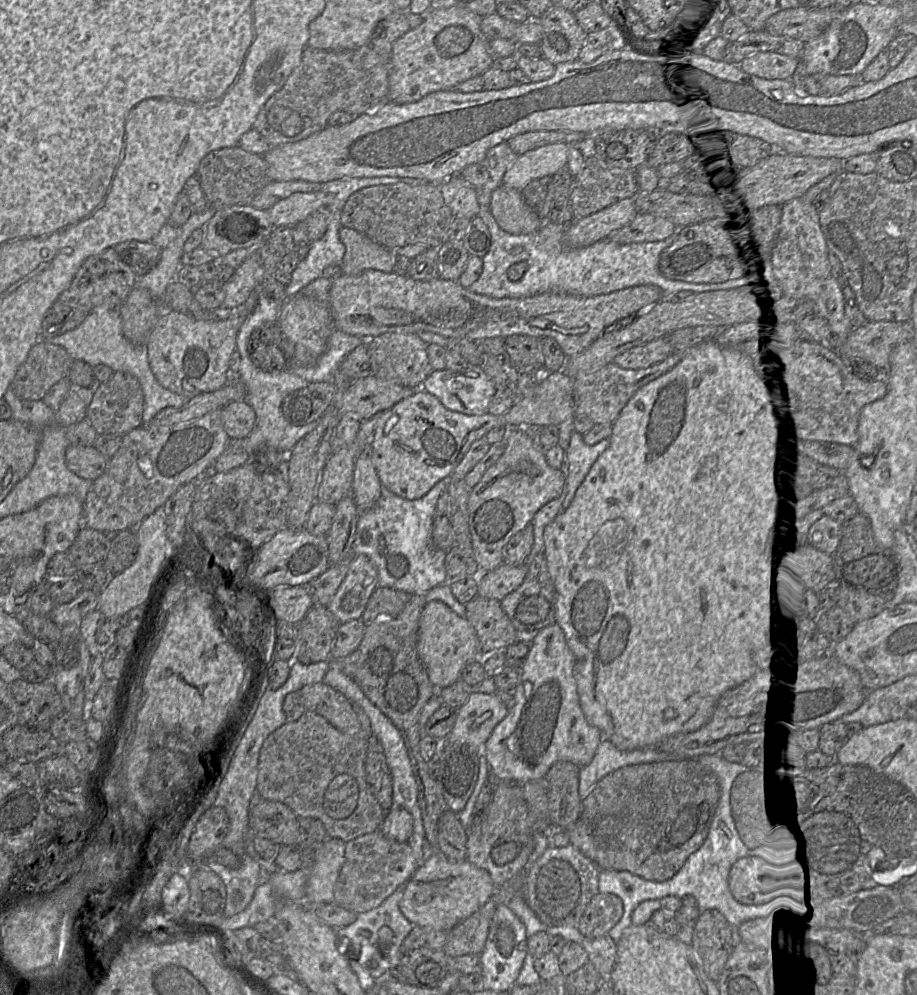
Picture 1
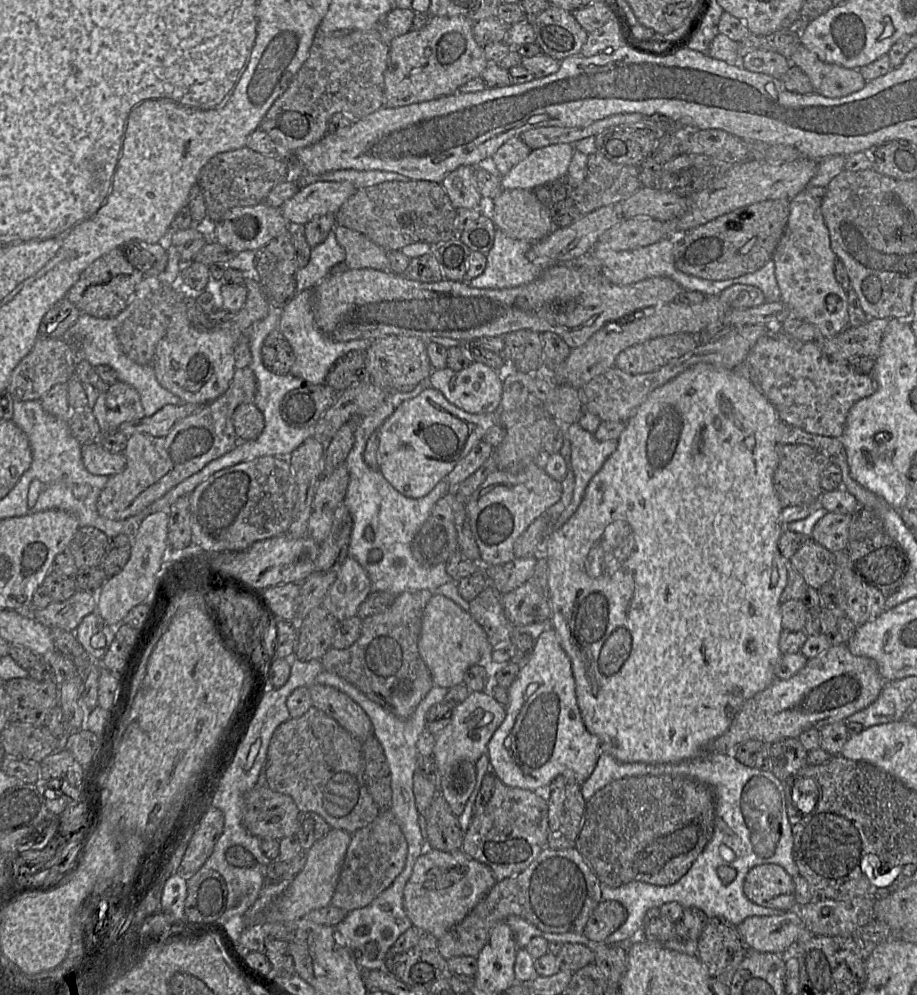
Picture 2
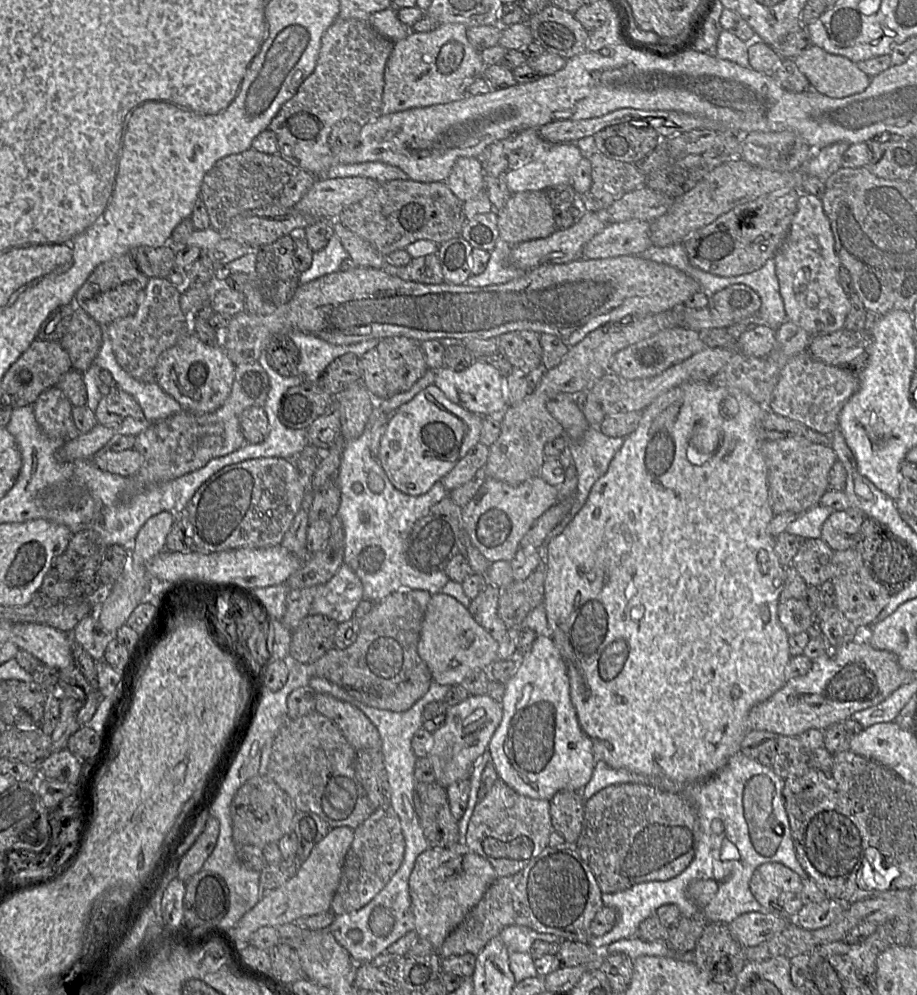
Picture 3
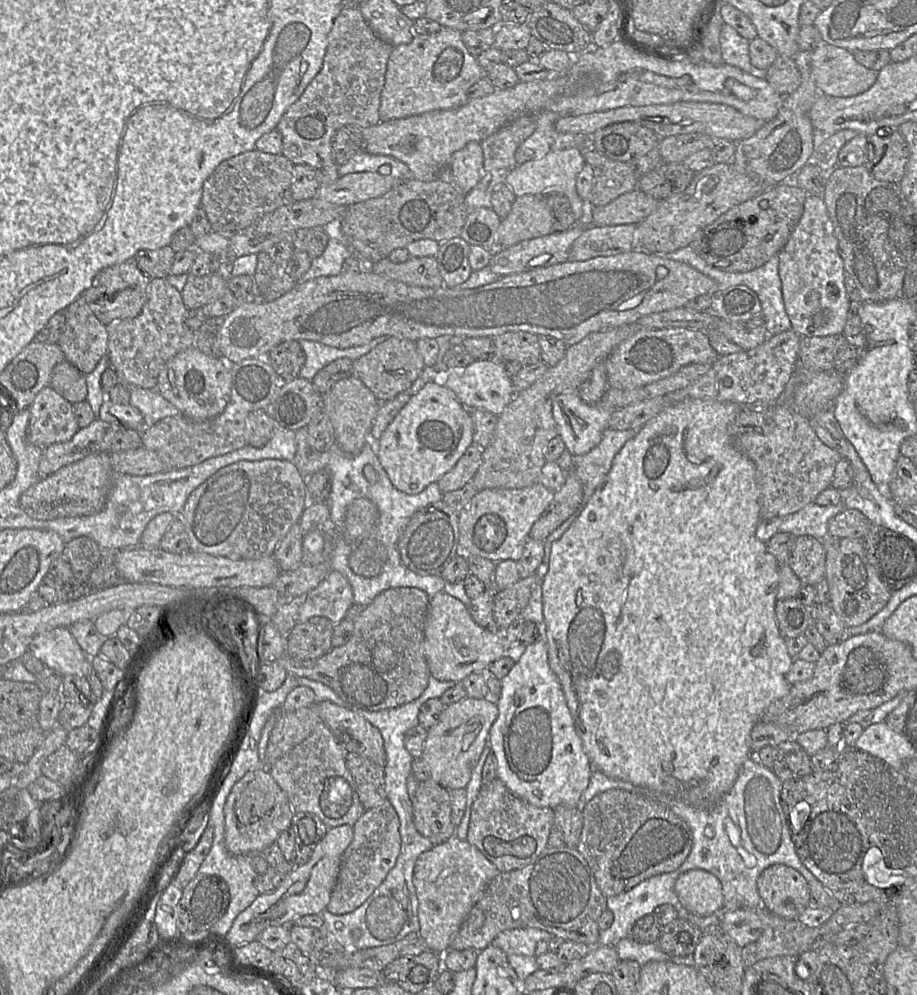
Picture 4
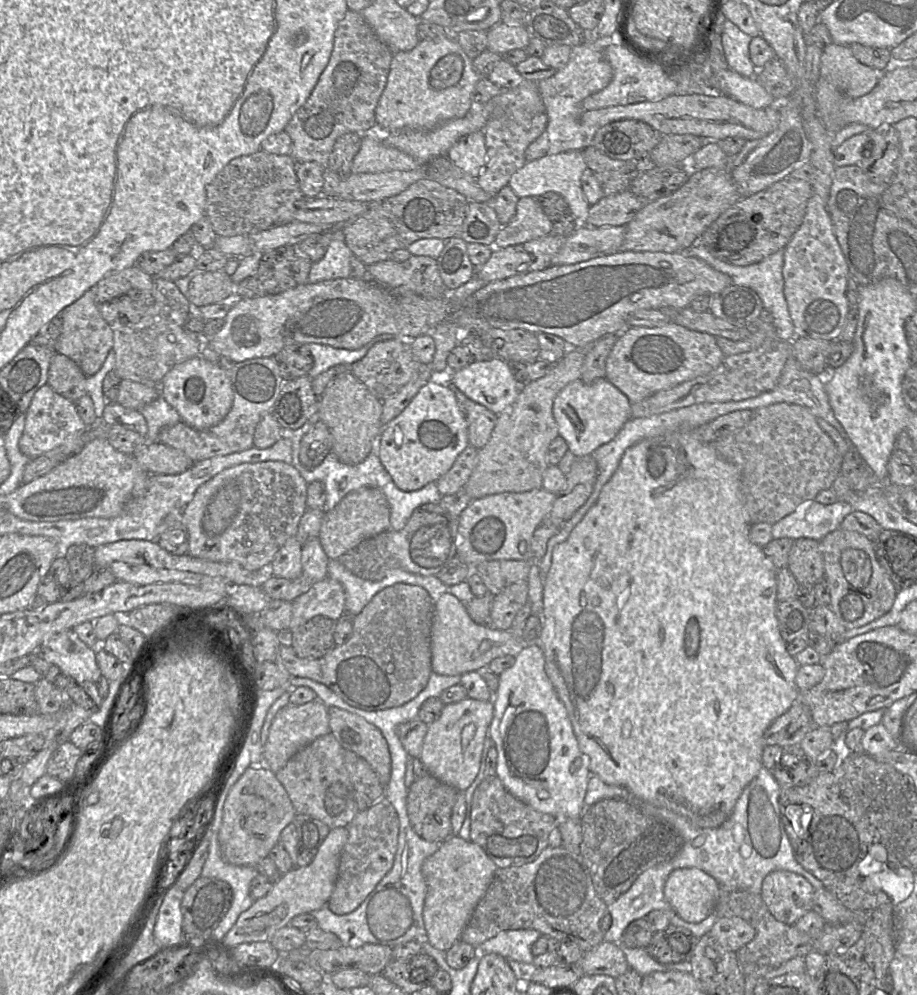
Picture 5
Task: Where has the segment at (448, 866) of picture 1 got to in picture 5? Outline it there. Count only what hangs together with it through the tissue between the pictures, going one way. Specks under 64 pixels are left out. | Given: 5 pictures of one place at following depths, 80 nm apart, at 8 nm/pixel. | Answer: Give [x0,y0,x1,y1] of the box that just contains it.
[421,835,497,951]

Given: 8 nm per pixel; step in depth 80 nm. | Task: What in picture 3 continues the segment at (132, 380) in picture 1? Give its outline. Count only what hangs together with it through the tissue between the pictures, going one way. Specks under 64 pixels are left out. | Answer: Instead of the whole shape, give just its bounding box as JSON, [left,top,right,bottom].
[95,387,144,426]

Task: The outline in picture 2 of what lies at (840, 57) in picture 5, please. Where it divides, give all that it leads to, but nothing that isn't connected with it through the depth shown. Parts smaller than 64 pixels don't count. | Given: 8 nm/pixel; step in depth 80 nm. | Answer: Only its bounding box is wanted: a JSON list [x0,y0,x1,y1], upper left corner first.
[789,43,867,97]

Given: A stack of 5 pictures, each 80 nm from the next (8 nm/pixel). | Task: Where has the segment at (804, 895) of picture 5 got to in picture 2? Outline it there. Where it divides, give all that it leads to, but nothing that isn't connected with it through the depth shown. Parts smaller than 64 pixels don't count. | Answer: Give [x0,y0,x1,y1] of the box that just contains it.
[743,864,799,912]

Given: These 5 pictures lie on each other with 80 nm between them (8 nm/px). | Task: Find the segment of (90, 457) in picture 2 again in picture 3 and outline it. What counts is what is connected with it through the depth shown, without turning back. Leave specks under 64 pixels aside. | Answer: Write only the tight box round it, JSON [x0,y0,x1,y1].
[92,448,143,477]

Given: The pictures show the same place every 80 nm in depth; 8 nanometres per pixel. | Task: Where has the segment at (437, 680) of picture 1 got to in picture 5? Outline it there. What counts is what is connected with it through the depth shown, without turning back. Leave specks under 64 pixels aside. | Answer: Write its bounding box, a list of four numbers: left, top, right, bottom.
[431,592,524,676]

